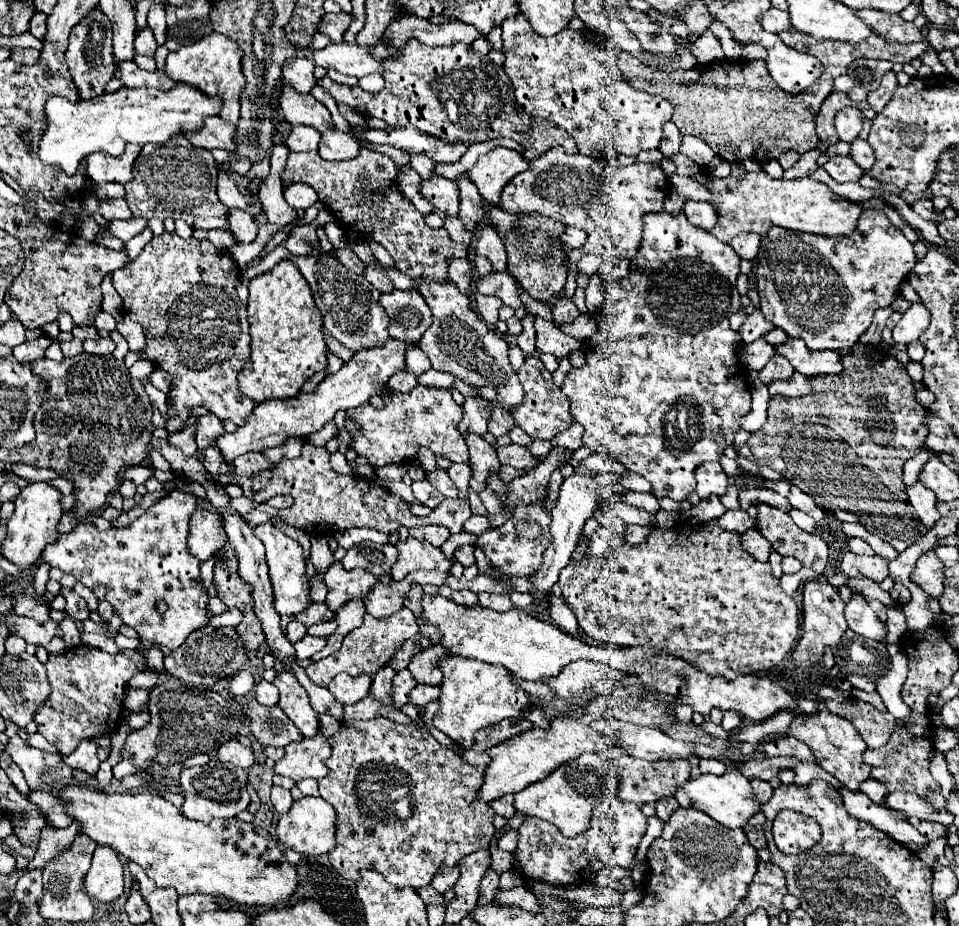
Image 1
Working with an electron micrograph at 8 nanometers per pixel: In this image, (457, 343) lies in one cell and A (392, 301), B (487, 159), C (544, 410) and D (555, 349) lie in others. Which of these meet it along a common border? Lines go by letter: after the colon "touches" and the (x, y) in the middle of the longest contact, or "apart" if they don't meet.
A: touches (429, 310)
B: apart
C: touches (523, 390)
D: apart

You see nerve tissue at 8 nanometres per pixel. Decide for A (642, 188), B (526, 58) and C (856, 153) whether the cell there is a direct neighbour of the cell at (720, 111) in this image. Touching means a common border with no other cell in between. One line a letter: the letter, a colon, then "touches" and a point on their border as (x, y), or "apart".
A: apart
B: touches (642, 90)
C: apart

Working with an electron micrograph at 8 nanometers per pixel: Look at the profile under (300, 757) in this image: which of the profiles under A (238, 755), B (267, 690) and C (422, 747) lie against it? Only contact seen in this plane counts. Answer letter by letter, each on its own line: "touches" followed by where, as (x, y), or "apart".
A: apart
B: apart
C: touches (325, 760)

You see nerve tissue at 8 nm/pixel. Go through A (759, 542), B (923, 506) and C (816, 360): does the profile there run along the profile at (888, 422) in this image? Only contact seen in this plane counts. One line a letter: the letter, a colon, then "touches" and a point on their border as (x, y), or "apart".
A: apart
B: touches (915, 510)
C: touches (832, 373)

